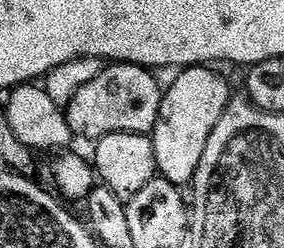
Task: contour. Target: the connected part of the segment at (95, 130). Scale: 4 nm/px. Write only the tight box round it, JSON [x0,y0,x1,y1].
[66,63,164,141]

